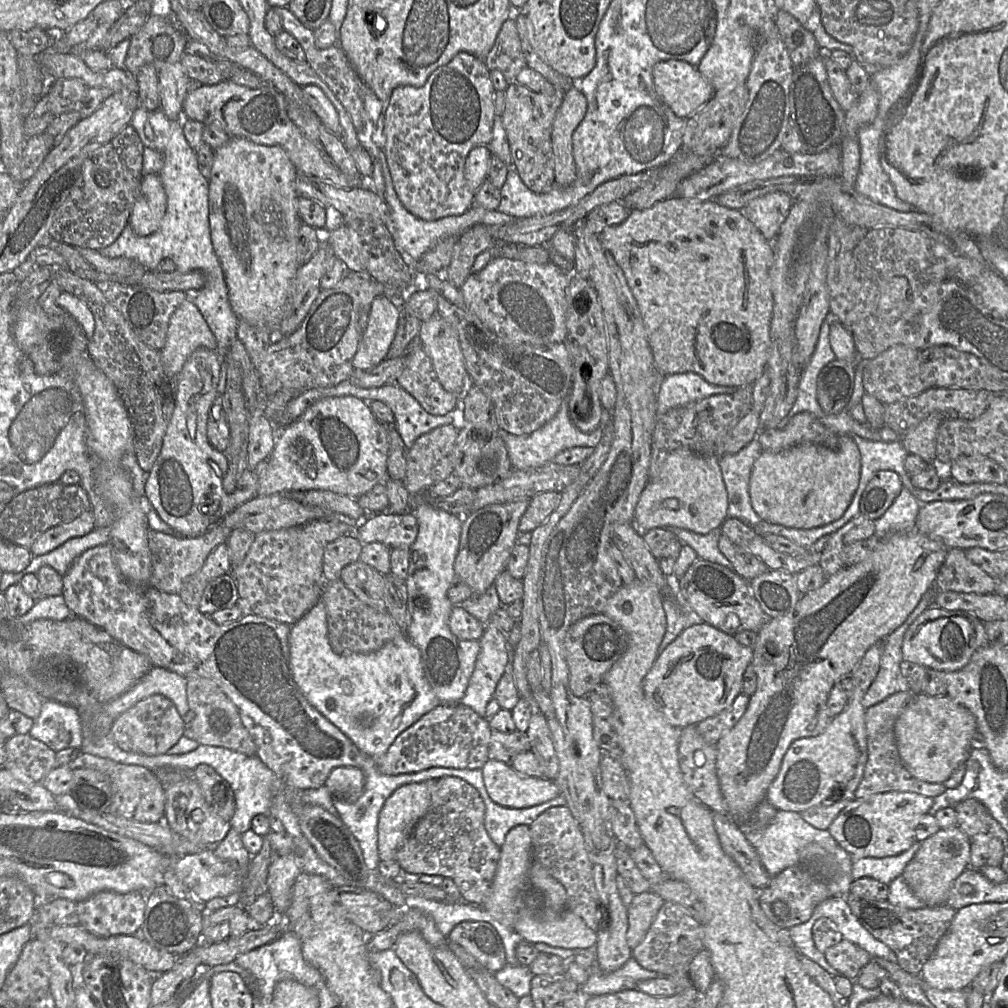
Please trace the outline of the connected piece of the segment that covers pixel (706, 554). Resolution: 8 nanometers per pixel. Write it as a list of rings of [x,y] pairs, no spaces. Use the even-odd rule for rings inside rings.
[[[666,526],[662,529],[672,532],[678,541],[693,548],[699,559],[733,570],[732,563],[721,553],[718,547],[718,541],[722,534],[721,527],[703,535],[674,526]]]

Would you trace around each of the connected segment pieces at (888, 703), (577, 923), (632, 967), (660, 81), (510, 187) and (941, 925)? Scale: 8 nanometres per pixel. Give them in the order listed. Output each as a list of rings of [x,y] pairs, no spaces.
[[[900,691],[865,709],[868,758],[861,782],[854,792],[855,798],[867,798],[874,794],[891,791],[914,792],[935,798],[947,789],[943,783],[929,783],[915,778],[905,767],[899,755],[894,725],[911,697],[912,692]]]
[[[520,824],[511,829],[505,838],[500,850],[500,858],[495,873],[495,877],[489,894],[481,906],[493,918],[499,921],[505,927],[516,931],[524,941],[535,944],[537,942],[546,943],[551,946],[564,949],[587,949],[593,947],[597,943],[598,935],[595,931],[589,928],[584,920],[578,915],[567,911],[565,908],[556,916],[538,916],[534,911],[530,910],[524,903],[524,894],[528,890],[527,879],[530,868],[533,864],[532,856],[532,835],[530,826]]]
[[[631,957],[622,967],[611,973],[605,973],[598,965],[594,965],[594,969],[586,983],[582,985],[581,991],[586,995],[604,995],[635,990],[640,981],[658,977],[667,976],[643,968]]]
[[[683,60],[658,62],[652,74],[657,93],[681,118],[687,119],[697,112],[715,92],[697,67]]]
[[[511,166],[508,167],[505,182],[500,189],[501,198],[496,210],[513,218],[548,215],[573,205],[573,201],[562,200],[561,189],[563,189],[563,187],[555,185],[545,193],[535,193],[523,183],[516,169]]]
[[[850,892],[846,900],[852,913],[867,931],[896,954],[898,965],[908,973],[919,976],[922,966],[948,930],[956,913],[946,904],[908,909],[893,905],[887,899],[875,900]]]

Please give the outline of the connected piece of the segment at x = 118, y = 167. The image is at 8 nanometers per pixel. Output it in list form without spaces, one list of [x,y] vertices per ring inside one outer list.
[[[130,124],[115,138],[91,152],[83,162],[80,182],[56,212],[48,238],[75,248],[101,250],[116,241],[129,224],[143,178],[145,146]]]

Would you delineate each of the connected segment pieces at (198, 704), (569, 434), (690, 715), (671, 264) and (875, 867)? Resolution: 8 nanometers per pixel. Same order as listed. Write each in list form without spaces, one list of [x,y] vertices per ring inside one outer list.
[[[190,676],[186,694],[189,711],[183,716],[186,723],[185,737],[200,744],[224,747],[248,756],[257,756],[256,745],[243,725],[237,707],[213,680],[201,676]]]
[[[567,398],[562,402],[556,415],[542,427],[530,434],[515,435],[499,429],[511,464],[514,469],[532,469],[550,462],[562,465],[581,464],[590,456],[602,437],[607,423],[612,420],[612,413],[604,409],[598,427],[590,432],[582,432],[570,420]]]
[[[697,622],[685,630],[658,655],[643,680],[648,702],[674,727],[697,725],[728,709],[742,693],[743,675],[751,664],[753,648],[739,644],[734,636],[710,624]]]
[[[678,195],[662,199],[643,210],[630,210],[624,221],[605,227],[598,237],[603,247],[612,254],[624,273],[641,313],[655,366],[662,375],[693,372],[708,383],[735,388],[751,386],[754,383],[765,370],[770,355],[770,323],[773,312],[773,295],[769,269],[774,259],[773,240],[768,241],[765,239],[761,232],[737,209],[722,206],[714,199],[700,200]]]
[[[915,841],[906,851],[883,858],[875,857],[852,857],[852,878],[874,878],[882,883],[889,884],[900,876],[907,864],[913,859],[920,848],[920,843]]]

